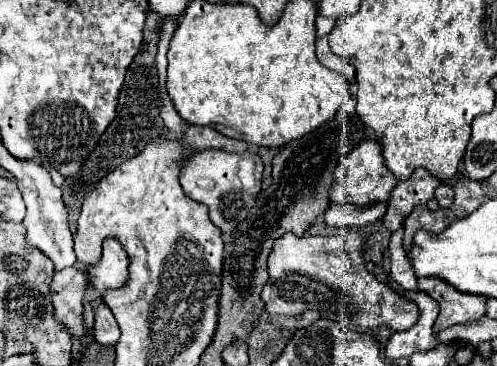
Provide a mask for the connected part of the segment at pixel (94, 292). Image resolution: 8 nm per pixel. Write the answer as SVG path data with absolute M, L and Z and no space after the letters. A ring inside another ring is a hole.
M107 239L103 243L103 257L101 261L87 271L89 277L89 289L85 295L85 321L91 323L91 303L101 297L105 289L115 289L125 285L127 281L127 257L123 247L115 239Z

